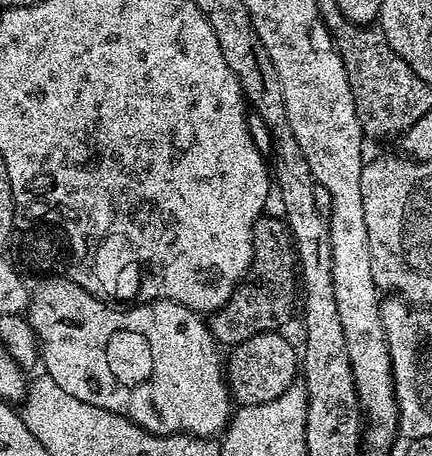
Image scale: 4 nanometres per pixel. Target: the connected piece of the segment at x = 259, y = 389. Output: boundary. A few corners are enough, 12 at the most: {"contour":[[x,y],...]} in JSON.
{"contour":[[280,331],[231,348],[228,393],[241,407],[297,382],[298,351]]}

